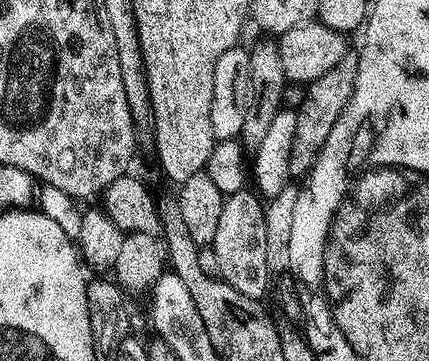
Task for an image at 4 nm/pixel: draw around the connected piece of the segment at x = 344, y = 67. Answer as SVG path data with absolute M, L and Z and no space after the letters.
M347 54L339 62L335 62L331 66L331 70L327 70L327 74L316 76L315 79L308 81L303 104L296 111L295 138L289 159L290 177L304 177L313 168L317 155L321 152L321 147L327 142L331 130L335 130L335 122L339 122L339 114L343 114L347 102L351 102L356 77L356 55Z

